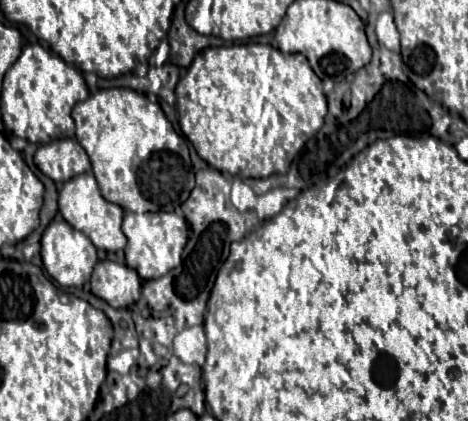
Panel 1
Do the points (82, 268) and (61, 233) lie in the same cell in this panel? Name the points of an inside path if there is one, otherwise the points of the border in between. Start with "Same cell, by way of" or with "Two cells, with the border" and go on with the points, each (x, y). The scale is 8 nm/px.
Same cell, by way of (75, 248)

